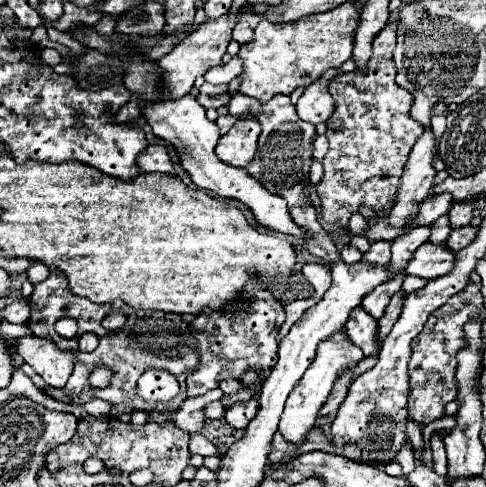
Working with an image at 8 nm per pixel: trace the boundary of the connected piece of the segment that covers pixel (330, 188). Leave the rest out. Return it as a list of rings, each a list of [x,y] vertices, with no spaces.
[[[398,20],[388,22],[372,38],[372,56],[366,72],[354,70],[338,74],[328,86],[336,110],[326,122],[330,150],[322,160],[324,176],[316,184],[316,192],[322,202],[324,222],[342,232],[348,228],[350,214],[356,214],[362,206],[374,212],[390,210],[410,148],[422,134],[422,126],[410,116],[414,96],[394,80],[396,66],[392,52],[396,46],[398,24]]]

